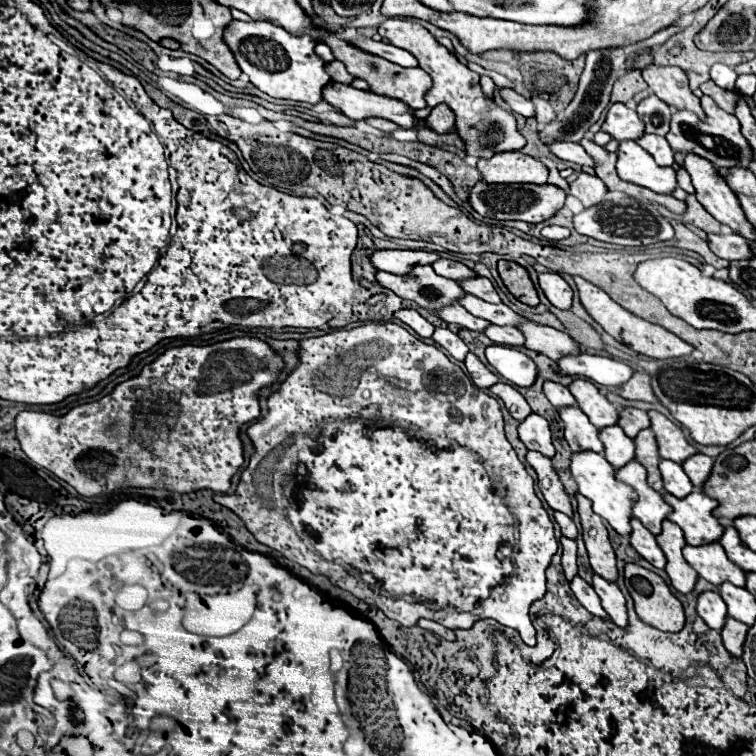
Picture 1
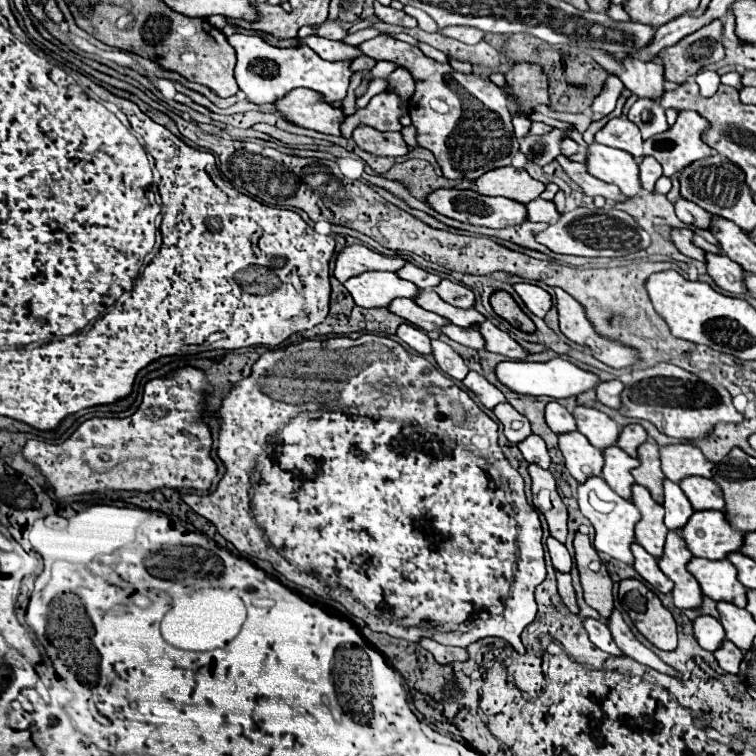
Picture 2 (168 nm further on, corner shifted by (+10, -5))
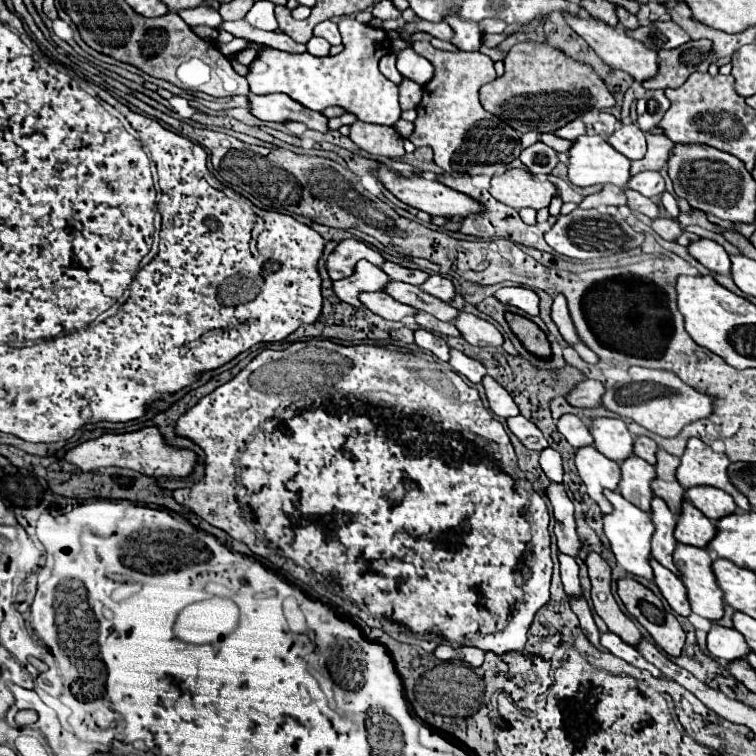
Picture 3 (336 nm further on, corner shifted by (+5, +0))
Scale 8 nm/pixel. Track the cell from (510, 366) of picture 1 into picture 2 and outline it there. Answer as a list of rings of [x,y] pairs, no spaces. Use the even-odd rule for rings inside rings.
[[[556,357],[550,359],[546,363],[530,363],[530,361],[504,361],[498,365],[496,369],[496,377],[500,383],[504,383],[506,387],[514,389],[516,393],[526,393],[526,395],[548,395],[554,399],[560,397],[572,397],[572,395],[580,395],[592,387],[596,387],[600,381],[594,373],[588,373],[580,367],[576,367],[574,363]]]

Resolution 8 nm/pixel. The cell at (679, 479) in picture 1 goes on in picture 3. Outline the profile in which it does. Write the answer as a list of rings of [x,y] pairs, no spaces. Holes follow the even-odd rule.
[[[683,500],[683,508],[677,516],[675,538],[683,544],[693,544],[705,548],[705,544],[715,536],[715,526],[699,508],[695,508],[689,500]]]

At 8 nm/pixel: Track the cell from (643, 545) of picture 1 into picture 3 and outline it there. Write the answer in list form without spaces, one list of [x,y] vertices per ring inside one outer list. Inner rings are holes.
[[[655,558],[649,560],[651,568],[653,568],[653,576],[655,576],[655,584],[659,586],[661,594],[665,596],[665,600],[669,602],[669,606],[681,614],[681,616],[689,616],[691,608],[689,608],[689,600],[687,600],[687,590],[683,586],[683,582],[671,574],[665,566],[661,566]]]

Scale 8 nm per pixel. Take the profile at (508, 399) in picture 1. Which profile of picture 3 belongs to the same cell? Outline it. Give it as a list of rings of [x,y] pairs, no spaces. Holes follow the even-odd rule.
[[[521,414],[519,416],[511,416],[507,420],[507,426],[523,442],[525,448],[531,448],[531,450],[539,452],[539,450],[543,450],[547,446],[547,440],[541,434],[541,430],[531,420],[527,420],[525,416],[521,416]]]

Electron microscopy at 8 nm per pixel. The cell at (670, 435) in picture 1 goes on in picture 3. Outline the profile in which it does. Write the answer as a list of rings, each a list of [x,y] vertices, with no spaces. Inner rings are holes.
[[[691,438],[687,440],[687,448],[681,456],[681,464],[677,468],[677,480],[683,488],[691,488],[697,484],[721,488],[733,496],[739,508],[751,510],[747,498],[729,482],[727,466],[729,458],[725,454],[717,454],[699,438]]]

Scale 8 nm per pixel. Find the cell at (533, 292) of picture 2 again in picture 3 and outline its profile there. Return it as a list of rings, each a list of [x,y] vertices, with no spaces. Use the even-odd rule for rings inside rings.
[[[505,286],[505,288],[497,290],[495,296],[501,302],[505,302],[505,304],[521,308],[529,316],[537,316],[539,314],[539,296],[531,288],[525,288],[525,286]]]

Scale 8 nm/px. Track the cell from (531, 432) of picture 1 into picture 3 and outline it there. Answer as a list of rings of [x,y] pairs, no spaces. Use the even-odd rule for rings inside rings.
[[[543,448],[543,452],[539,452],[539,464],[541,464],[543,472],[549,476],[549,480],[563,482],[561,456],[559,456],[557,450],[553,450],[553,448]]]

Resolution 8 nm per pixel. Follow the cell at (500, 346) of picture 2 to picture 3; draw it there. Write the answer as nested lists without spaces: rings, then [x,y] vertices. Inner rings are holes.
[[[459,314],[455,326],[463,334],[463,338],[473,346],[503,346],[505,342],[503,334],[495,328],[493,322],[475,314]]]

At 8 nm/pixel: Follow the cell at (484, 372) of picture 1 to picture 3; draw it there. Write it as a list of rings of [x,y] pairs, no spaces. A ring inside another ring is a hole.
[[[485,376],[483,378],[483,388],[485,388],[485,394],[487,394],[487,400],[489,400],[489,408],[495,416],[499,418],[509,418],[509,416],[515,416],[519,414],[519,408],[517,404],[513,402],[511,394],[501,386],[497,384],[491,376]]]

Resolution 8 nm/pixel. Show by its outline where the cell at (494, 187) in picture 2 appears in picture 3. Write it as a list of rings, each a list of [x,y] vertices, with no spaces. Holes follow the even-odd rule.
[[[509,168],[505,174],[491,178],[489,194],[513,208],[531,206],[539,210],[543,206],[549,206],[555,194],[555,186],[549,180],[541,180],[527,170]]]

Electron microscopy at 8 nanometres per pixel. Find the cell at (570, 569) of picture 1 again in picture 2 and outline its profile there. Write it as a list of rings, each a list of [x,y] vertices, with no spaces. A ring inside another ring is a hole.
[[[556,573],[556,577],[558,577],[558,593],[560,593],[564,605],[566,605],[574,615],[578,615],[580,609],[578,609],[578,603],[576,603],[576,593],[574,593],[570,575],[568,575],[568,573]]]

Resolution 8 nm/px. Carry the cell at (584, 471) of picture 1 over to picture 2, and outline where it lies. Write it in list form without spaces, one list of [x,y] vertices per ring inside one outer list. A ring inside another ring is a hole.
[[[590,477],[590,481],[578,485],[578,505],[580,511],[590,519],[590,523],[596,529],[596,539],[594,539],[594,547],[626,565],[634,565],[634,557],[630,551],[630,545],[636,541],[634,539],[634,527],[636,523],[642,519],[640,511],[636,509],[634,503],[630,501],[622,501],[602,477]]]

